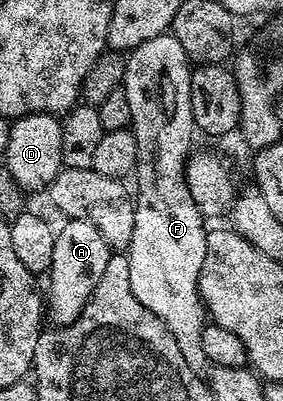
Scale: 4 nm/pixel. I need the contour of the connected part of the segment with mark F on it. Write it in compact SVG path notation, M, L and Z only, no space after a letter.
M169 32L156 36L144 44L140 44L135 50L129 51L126 59L126 80L124 89L128 96L128 108L132 108L130 126L136 136L136 160L138 161L138 169L136 171L136 179L138 178L138 194L136 190L134 227L132 228L132 240L128 247L128 257L130 259L130 263L128 264L128 280L132 280L132 294L136 296L136 300L140 300L140 304L144 304L144 308L148 308L148 312L155 314L157 318L170 329L172 336L176 340L176 344L180 344L180 352L184 352L184 360L188 360L188 364L194 370L202 372L205 371L208 366L204 356L203 345L201 344L201 333L204 332L208 323L208 315L205 306L202 305L202 298L198 295L198 277L200 276L200 268L204 264L208 226L202 223L205 222L204 216L200 212L196 200L192 200L192 192L188 192L188 184L186 183L186 160L192 153L192 147L190 147L190 145L194 142L194 134L196 135L194 117L192 116L192 96L190 95L191 73L192 63L190 59L186 57L184 48L180 48L180 40L176 40L173 34Z

